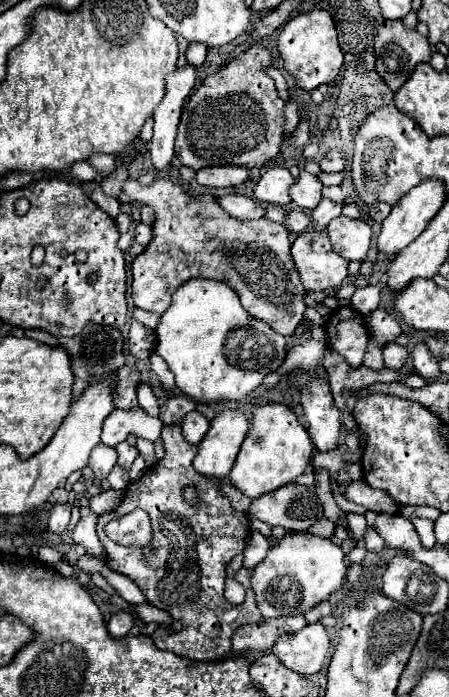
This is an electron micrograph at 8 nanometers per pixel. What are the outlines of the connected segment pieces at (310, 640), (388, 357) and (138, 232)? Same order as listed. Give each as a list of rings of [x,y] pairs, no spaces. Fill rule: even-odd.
[[[307,624],[303,630],[295,634],[281,636],[273,650],[283,664],[301,676],[311,676],[317,674],[327,658],[329,652],[329,636],[323,624]]]
[[[391,342],[391,344],[385,346],[383,356],[385,356],[385,368],[399,370],[399,368],[403,368],[407,364],[407,348],[399,346],[395,342]]]
[[[143,222],[137,224],[135,230],[133,230],[133,238],[135,238],[139,244],[147,246],[147,244],[151,242],[151,226],[145,226]]]

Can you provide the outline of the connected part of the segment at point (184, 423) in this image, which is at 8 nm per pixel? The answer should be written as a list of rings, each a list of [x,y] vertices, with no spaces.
[[[189,412],[181,420],[181,432],[183,432],[185,440],[191,444],[199,444],[203,440],[203,436],[207,434],[207,430],[209,430],[209,420],[199,412]]]

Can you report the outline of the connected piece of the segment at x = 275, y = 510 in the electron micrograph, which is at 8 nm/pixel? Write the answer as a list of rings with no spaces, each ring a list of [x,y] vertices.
[[[295,482],[277,488],[251,502],[249,514],[267,522],[269,526],[281,526],[285,530],[307,530],[319,518],[323,518],[323,506],[313,486],[299,486]]]

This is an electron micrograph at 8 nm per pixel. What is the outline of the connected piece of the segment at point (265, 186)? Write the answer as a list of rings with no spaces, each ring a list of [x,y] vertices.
[[[271,166],[255,186],[255,198],[267,204],[285,206],[291,202],[289,186],[295,182],[285,166]]]

